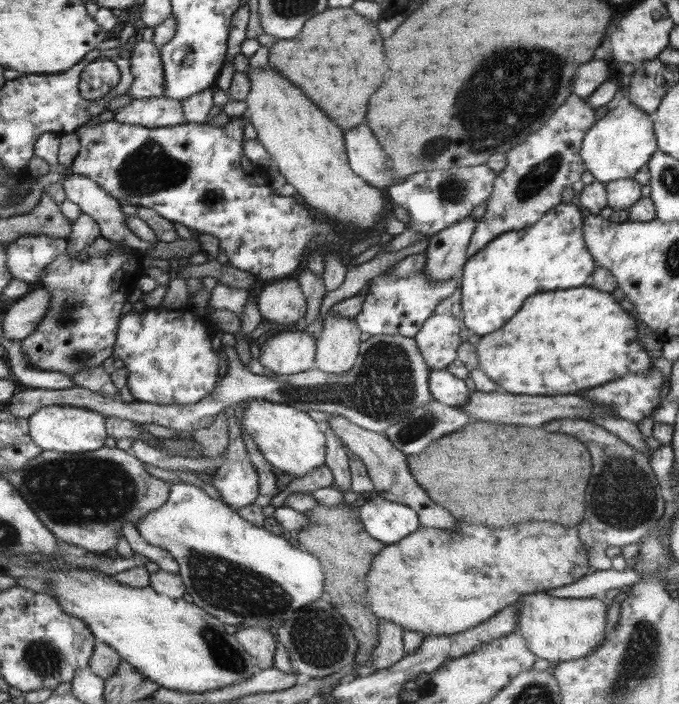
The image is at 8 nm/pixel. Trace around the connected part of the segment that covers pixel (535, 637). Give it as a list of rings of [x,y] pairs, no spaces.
[[[531,592],[518,597],[518,632],[525,637],[530,652],[538,658],[553,662],[583,660],[603,639],[606,619],[607,600],[588,597],[569,599],[555,597],[550,593]]]

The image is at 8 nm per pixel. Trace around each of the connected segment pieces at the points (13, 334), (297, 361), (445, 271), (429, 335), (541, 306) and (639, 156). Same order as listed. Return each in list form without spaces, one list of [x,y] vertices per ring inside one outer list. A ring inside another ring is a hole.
[[[39,287],[26,293],[2,316],[2,336],[10,340],[24,340],[37,330],[49,308],[50,292],[46,288]]]
[[[286,331],[259,348],[259,361],[276,375],[298,374],[316,367],[317,340],[304,331]]]
[[[467,217],[428,238],[428,246],[424,250],[426,266],[422,271],[430,279],[442,281],[457,278],[466,264],[466,251],[476,222],[476,219]]]
[[[434,313],[413,337],[432,370],[444,370],[456,358],[458,344],[464,341],[460,340],[458,332],[458,318]]]
[[[570,288],[562,292],[540,292],[526,299],[526,308],[514,316],[506,326],[479,338],[474,344],[479,367],[502,391],[519,395],[556,396],[576,394],[588,388],[596,388],[626,374],[644,374],[652,366],[652,358],[642,348],[636,334],[636,322],[630,314],[601,289]]]
[[[630,102],[626,108],[616,107],[608,111],[586,131],[581,144],[581,158],[595,180],[608,183],[613,180],[633,179],[638,171],[647,167],[658,150],[657,133],[654,132],[654,122],[649,119],[649,115]]]

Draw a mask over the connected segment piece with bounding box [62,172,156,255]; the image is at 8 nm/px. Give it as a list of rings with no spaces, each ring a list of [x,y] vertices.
[[[72,172],[64,178],[62,184],[66,198],[74,202],[74,204],[78,204],[82,213],[92,216],[92,219],[96,221],[101,232],[100,236],[116,241],[117,243],[122,243],[122,245],[130,245],[130,247],[132,247],[134,251],[138,251],[138,253],[144,255],[150,254],[150,249],[154,248],[154,243],[156,242],[144,242],[144,240],[140,240],[140,238],[134,234],[132,227],[128,225],[125,220],[126,215],[121,210],[121,202],[106,193],[98,183],[82,174]]]

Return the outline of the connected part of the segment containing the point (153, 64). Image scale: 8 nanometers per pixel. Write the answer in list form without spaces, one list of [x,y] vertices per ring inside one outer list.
[[[142,39],[136,42],[129,66],[133,82],[125,94],[134,99],[162,97],[166,94],[164,66],[160,62],[160,52],[154,41]]]

